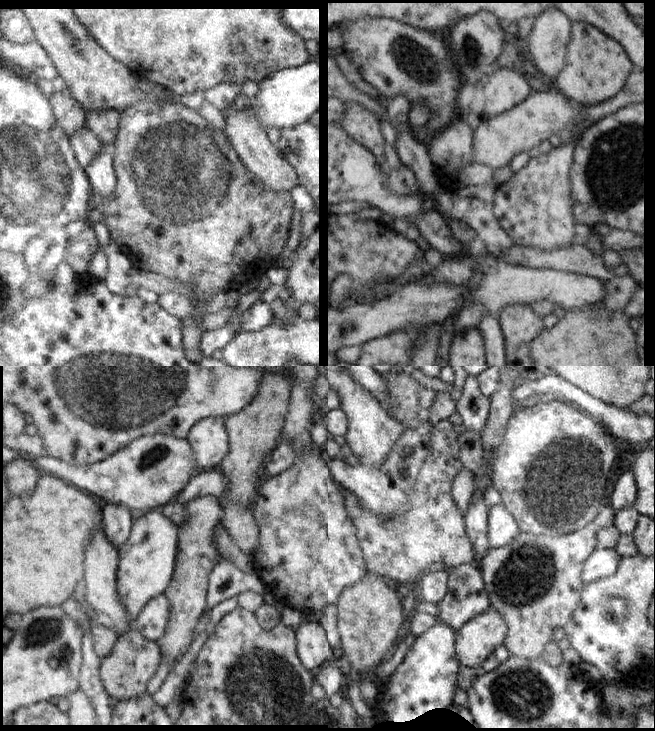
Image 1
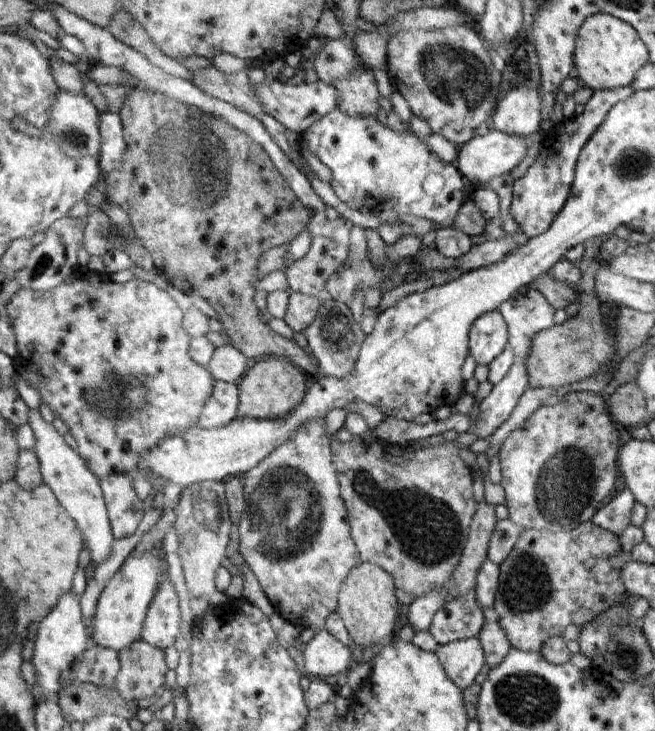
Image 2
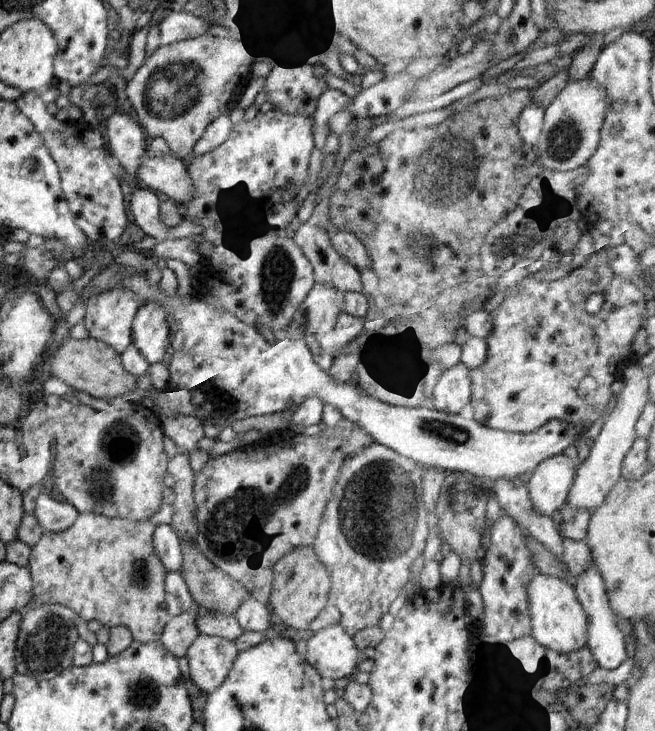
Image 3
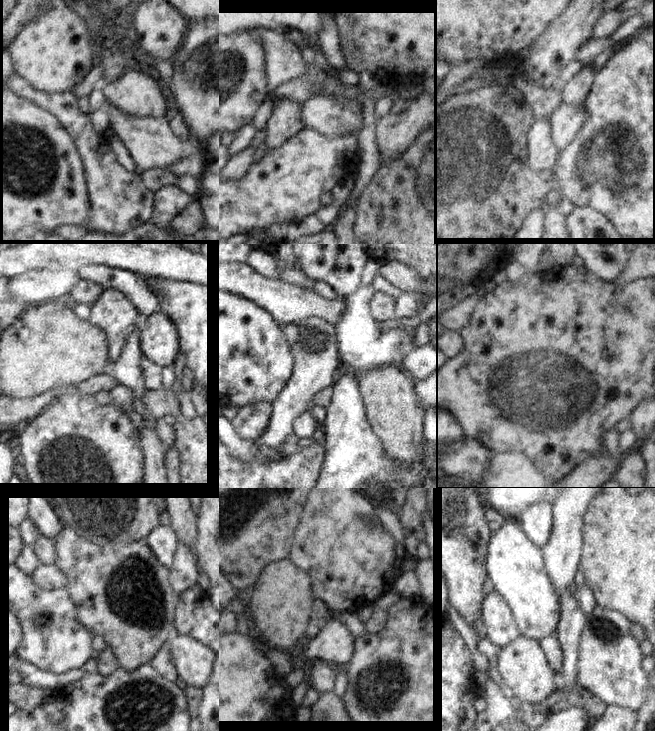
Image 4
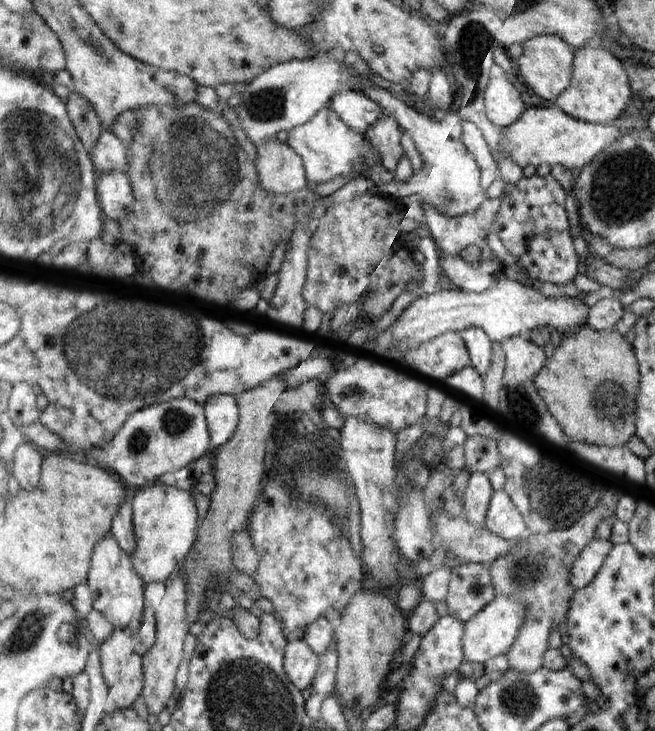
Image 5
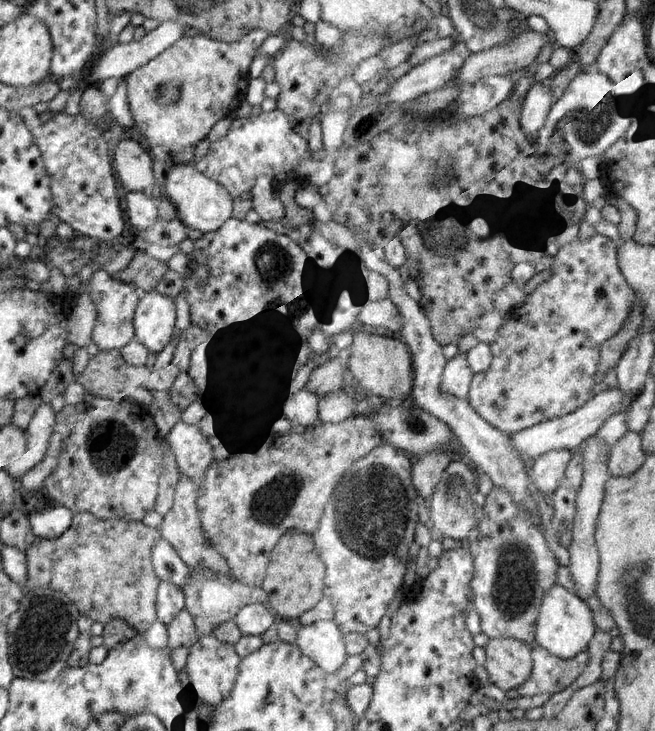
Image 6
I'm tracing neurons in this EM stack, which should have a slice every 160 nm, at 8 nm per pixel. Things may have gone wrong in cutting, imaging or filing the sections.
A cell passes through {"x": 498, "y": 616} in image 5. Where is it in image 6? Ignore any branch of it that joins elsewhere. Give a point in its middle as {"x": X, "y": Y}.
{"x": 213, "y": 666}

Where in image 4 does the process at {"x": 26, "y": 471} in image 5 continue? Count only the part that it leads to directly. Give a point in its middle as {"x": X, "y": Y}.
{"x": 632, "y": 474}

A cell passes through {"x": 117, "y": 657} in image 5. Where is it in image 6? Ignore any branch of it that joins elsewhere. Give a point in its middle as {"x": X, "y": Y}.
{"x": 509, "y": 662}

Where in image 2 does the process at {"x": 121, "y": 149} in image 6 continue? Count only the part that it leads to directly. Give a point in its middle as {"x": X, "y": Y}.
{"x": 519, "y": 113}

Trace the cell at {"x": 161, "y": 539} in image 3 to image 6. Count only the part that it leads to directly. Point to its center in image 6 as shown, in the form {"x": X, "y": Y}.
{"x": 170, "y": 569}

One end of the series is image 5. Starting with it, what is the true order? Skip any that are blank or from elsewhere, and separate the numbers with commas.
5, 1, 4, 2, 3, 6

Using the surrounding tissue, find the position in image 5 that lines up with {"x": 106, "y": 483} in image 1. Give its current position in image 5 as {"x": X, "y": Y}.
{"x": 116, "y": 462}

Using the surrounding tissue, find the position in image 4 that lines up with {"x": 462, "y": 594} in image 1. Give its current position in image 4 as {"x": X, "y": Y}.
{"x": 199, "y": 608}

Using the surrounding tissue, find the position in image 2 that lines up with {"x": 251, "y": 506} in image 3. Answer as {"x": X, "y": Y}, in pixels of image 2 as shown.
{"x": 418, "y": 512}

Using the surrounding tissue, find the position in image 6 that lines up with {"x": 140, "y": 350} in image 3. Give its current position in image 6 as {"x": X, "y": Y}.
{"x": 143, "y": 352}

